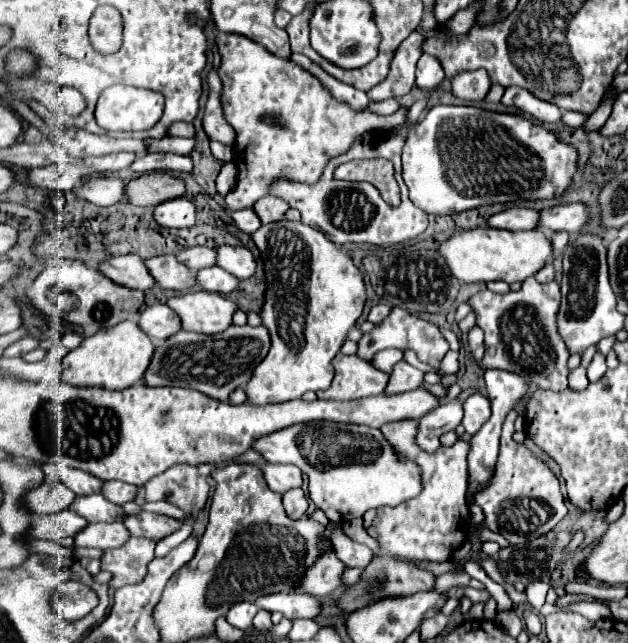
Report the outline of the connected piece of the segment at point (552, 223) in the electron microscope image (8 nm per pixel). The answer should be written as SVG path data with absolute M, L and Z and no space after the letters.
M558 204L540 212L536 228L548 232L568 232L576 236L586 220L588 220L588 212L582 204L566 204L566 206Z

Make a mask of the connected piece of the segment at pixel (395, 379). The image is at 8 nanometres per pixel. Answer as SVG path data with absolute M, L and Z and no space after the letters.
M400 360L394 366L392 374L390 374L390 382L386 386L386 394L400 394L400 392L414 390L414 388L420 386L422 378L424 378L424 374L418 368L410 366L406 360Z

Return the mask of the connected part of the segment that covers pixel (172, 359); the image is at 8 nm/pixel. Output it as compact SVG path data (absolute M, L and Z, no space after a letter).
M228 326L222 334L204 336L180 330L176 336L160 342L152 356L152 364L148 372L144 372L144 386L182 386L198 390L210 398L228 402L228 396L238 388L244 386L250 378L254 368L264 360L270 348L270 336L264 326Z

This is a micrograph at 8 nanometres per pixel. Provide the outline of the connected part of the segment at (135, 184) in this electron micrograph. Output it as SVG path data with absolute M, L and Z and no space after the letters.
M148 172L126 184L126 200L134 206L156 206L178 196L184 196L184 182L164 172Z

